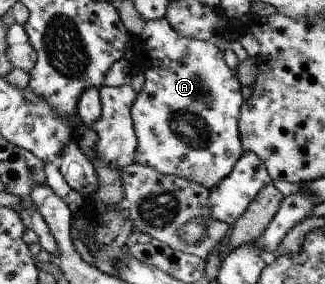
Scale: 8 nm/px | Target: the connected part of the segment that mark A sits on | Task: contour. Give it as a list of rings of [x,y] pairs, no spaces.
[[[164,17],[145,21],[138,41],[145,60],[148,60],[148,68],[143,72],[141,91],[129,110],[137,142],[133,162],[163,175],[194,181],[210,190],[230,174],[244,151],[237,131],[238,113],[243,104],[239,91],[241,84],[225,63],[223,52],[212,42],[180,36]]]

